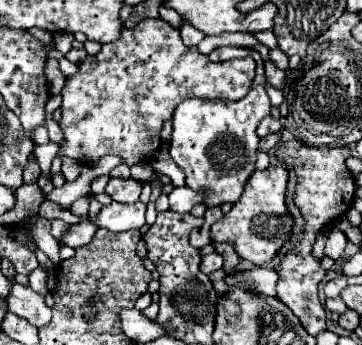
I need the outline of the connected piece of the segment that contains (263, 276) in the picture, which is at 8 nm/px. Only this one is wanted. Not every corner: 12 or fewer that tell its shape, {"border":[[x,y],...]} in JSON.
{"border":[[255,267],[239,275],[225,275],[227,285],[255,285],[263,295],[273,295],[279,273]]}

